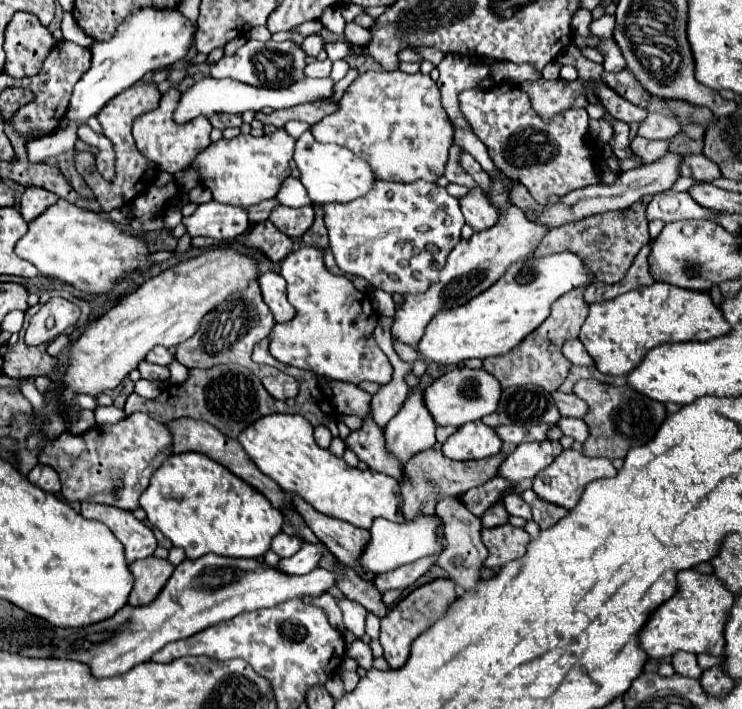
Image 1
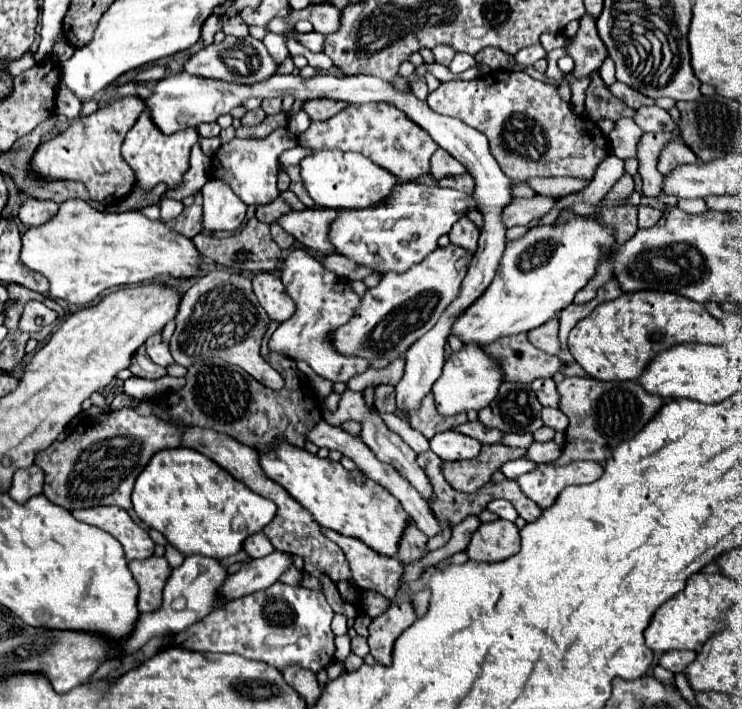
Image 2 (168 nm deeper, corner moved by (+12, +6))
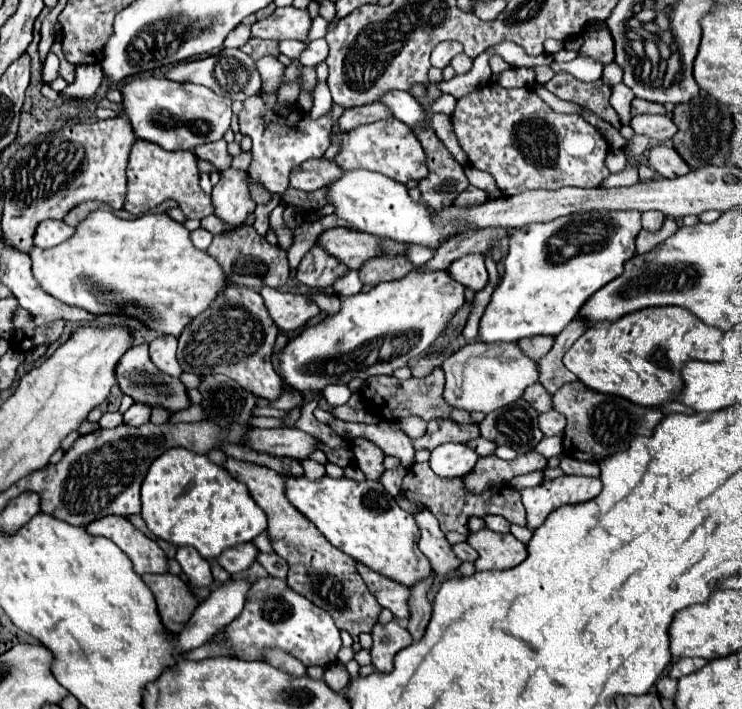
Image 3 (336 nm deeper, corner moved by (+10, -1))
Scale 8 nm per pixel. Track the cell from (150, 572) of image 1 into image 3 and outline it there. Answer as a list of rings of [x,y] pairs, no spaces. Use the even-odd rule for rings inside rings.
[[[146,574],[142,580],[152,590],[166,628],[170,632],[180,632],[200,604],[198,598],[174,574]]]

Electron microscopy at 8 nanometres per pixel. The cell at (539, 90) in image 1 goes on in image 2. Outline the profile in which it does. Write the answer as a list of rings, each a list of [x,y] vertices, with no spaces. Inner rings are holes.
[[[588,13],[580,19],[580,29],[574,35],[567,51],[567,54],[574,59],[572,75],[578,79],[588,77],[588,73],[592,73],[592,69],[598,69],[606,59],[608,51],[596,33],[594,19]]]

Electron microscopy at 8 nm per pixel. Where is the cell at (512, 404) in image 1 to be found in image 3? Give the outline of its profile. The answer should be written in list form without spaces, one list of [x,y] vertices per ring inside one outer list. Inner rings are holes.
[[[516,400],[514,404],[502,406],[480,422],[480,432],[486,440],[494,444],[504,444],[516,450],[518,454],[526,454],[534,450],[534,446],[544,438],[544,434],[538,428],[538,414],[530,404],[524,404],[524,400]]]

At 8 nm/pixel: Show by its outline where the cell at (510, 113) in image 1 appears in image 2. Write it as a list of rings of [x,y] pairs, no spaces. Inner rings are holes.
[[[492,71],[488,75],[476,77],[472,81],[448,81],[440,83],[436,91],[428,95],[428,105],[448,117],[456,117],[462,123],[478,129],[488,137],[490,153],[498,161],[500,169],[518,181],[526,181],[528,177],[578,177],[592,179],[598,163],[608,153],[608,139],[600,131],[600,127],[586,119],[586,135],[584,121],[570,113],[570,105],[560,99],[554,85],[546,81],[532,79],[526,71]]]

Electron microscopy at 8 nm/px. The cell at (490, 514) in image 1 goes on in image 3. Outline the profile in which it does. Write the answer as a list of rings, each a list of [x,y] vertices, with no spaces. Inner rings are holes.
[[[468,542],[454,544],[452,550],[454,550],[454,554],[456,554],[462,562],[474,562],[474,560],[478,558],[478,552],[474,552],[474,548],[472,548]]]

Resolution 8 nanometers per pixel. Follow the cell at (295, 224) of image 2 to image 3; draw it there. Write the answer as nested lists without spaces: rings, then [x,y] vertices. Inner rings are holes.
[[[350,228],[326,230],[318,238],[318,244],[322,244],[326,252],[342,260],[350,270],[360,270],[366,260],[382,254],[382,246],[378,244],[378,238]]]

